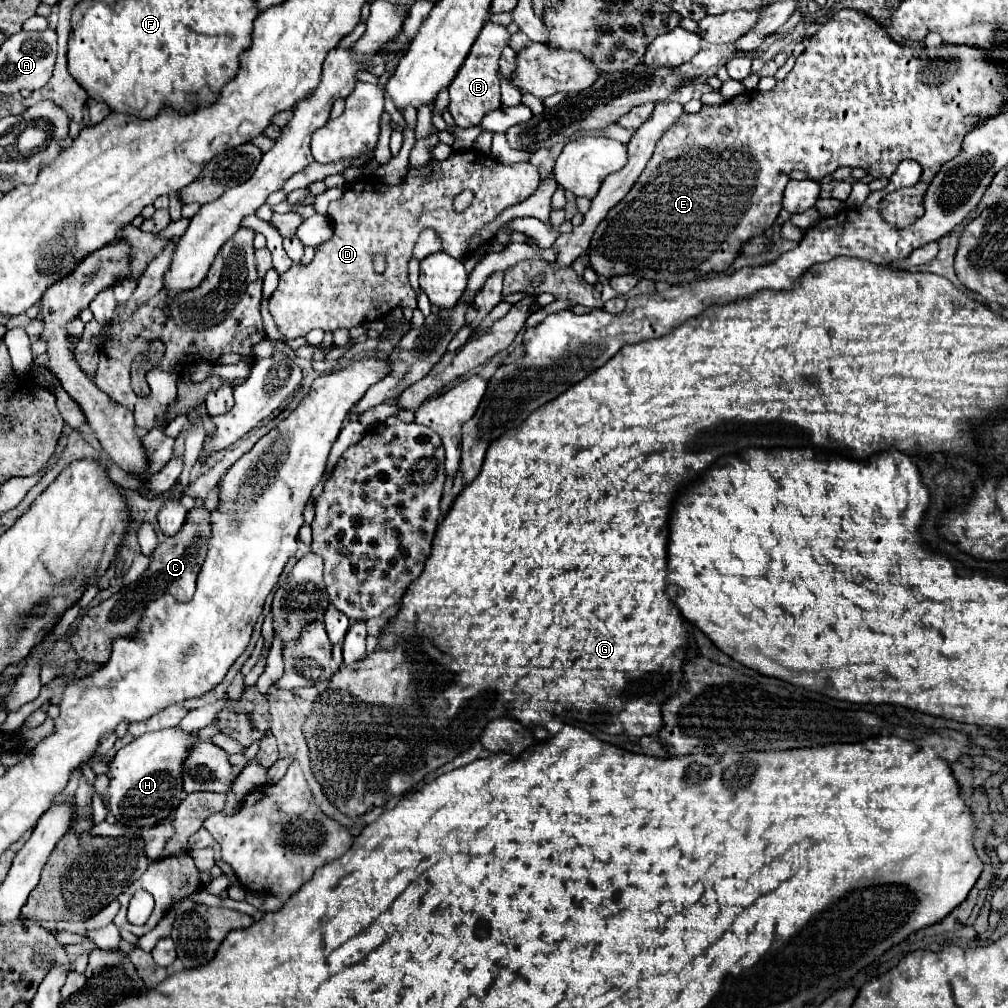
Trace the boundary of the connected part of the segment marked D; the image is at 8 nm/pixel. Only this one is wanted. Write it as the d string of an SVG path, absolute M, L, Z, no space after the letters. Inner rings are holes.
M475 149L467 151L455 151L451 153L445 161L435 161L431 159L423 167L409 169L405 179L399 185L385 185L375 177L369 179L359 179L351 183L345 189L345 195L339 201L333 201L329 205L327 215L333 221L333 237L325 243L321 243L315 251L315 259L309 265L295 265L289 271L281 273L279 285L275 293L269 299L269 311L273 315L273 321L281 333L283 339L297 339L305 337L311 329L323 329L327 331L337 331L341 327L351 329L357 325L367 325L371 321L381 321L391 313L393 307L417 307L417 295L413 289L407 289L407 263L411 259L413 245L419 237L419 233L427 227L435 229L437 235L441 237L443 251L455 259L465 259L473 247L471 241L477 237L479 229L485 225L493 223L507 207L517 205L525 201L529 195L537 191L541 183L541 175L535 165L531 163L513 163L513 165L503 165L495 161L491 155L485 155ZM465 187L475 191L475 199L469 205L467 213L457 213L451 205L453 197L461 193ZM375 255L383 255L385 259L385 271L375 273L373 261Z

